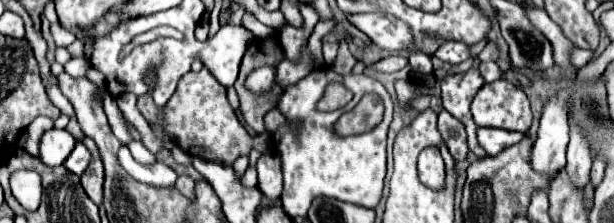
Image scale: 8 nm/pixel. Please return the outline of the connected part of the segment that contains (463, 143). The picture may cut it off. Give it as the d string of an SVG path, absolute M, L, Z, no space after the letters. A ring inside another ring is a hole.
M441 110L437 128L439 128L439 132L443 136L443 142L449 148L451 156L457 162L465 160L469 150L467 150L467 134L465 134L465 128L461 126L461 122L457 118L453 118L447 110Z

